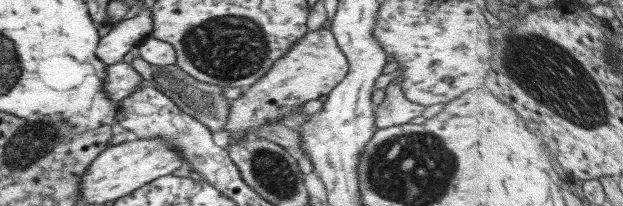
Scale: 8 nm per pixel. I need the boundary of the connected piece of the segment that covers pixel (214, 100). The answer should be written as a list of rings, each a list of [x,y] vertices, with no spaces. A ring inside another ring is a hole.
[[[137,56],[129,61],[129,65],[142,77],[143,82],[159,90],[162,95],[173,101],[174,105],[183,113],[200,121],[210,131],[224,131],[222,125],[225,123],[229,110],[229,104],[222,97],[222,90],[225,88],[197,81],[181,71],[175,64],[149,65]]]

